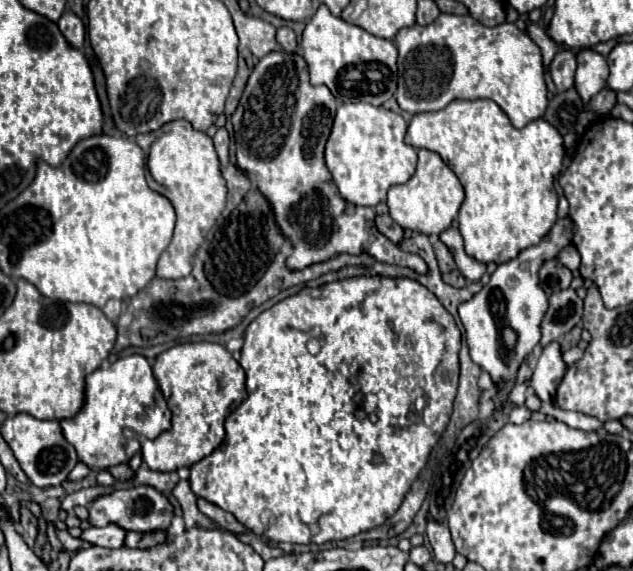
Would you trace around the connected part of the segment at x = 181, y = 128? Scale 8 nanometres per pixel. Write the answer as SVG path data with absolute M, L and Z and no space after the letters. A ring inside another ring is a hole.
M173 120L173 122L169 122L169 124L163 124L163 126L161 126L159 130L155 130L155 132L149 132L149 134L143 134L143 136L137 136L135 142L137 142L144 151L149 151L149 154L147 154L147 168L149 168L150 173L147 173L149 177L146 178L150 188L160 194L165 194L165 196L171 200L171 204L173 204L173 208L175 208L175 216L177 216L177 218L175 218L175 232L173 232L173 238L171 238L169 246L165 248L165 252L163 252L161 258L159 258L159 264L157 264L157 276L159 276L159 278L183 278L183 276L189 276L189 274L191 274L191 260L193 260L197 248L203 244L203 240L205 240L207 232L211 230L211 226L215 224L215 220L221 216L221 212L223 212L223 208L225 208L225 200L227 200L227 186L225 186L223 176L221 176L219 158L217 158L217 152L215 152L215 148L213 148L213 140L211 140L205 132L195 130L187 120Z

